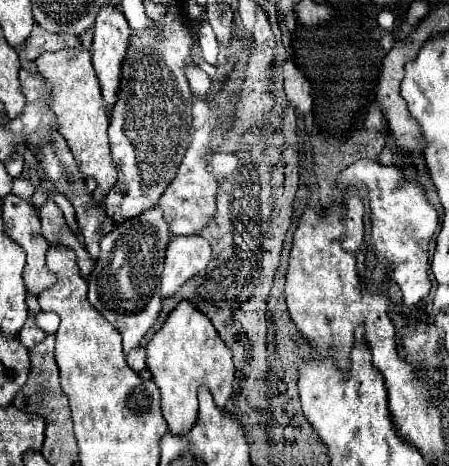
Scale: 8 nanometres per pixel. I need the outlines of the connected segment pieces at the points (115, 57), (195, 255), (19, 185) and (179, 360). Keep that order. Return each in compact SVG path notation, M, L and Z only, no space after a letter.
M112 5L102 7L100 13L98 13L98 17L96 17L96 25L94 25L92 63L94 63L96 77L100 81L100 91L102 91L102 97L106 101L108 115L112 113L112 107L116 103L116 91L118 91L120 77L122 77L122 61L124 61L124 55L126 55L130 39L132 39L132 29L130 29L128 21L124 19L124 15L116 7L112 7Z
M172 237L166 247L160 297L172 297L190 277L200 273L210 261L210 243L200 237Z
M20 177L14 179L12 193L22 197L24 201L28 201L32 205L32 195L34 195L35 187L29 180L24 180L26 177Z
M180 301L168 315L160 331L156 331L146 345L146 363L152 371L152 381L162 391L162 413L168 427L176 435L190 431L198 419L198 387L206 385L216 399L218 409L224 411L228 399L232 397L234 383L234 363L232 351L218 337L210 319L204 317L190 301Z

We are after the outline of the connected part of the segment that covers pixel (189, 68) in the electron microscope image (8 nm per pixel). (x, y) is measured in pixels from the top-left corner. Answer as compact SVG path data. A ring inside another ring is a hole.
M186 65L184 67L184 75L188 77L192 93L198 99L208 99L208 93L210 93L210 79L208 79L208 75L196 65Z

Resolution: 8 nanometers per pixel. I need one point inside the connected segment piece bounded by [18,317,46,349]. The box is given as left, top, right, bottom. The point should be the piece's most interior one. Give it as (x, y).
(31, 334)

